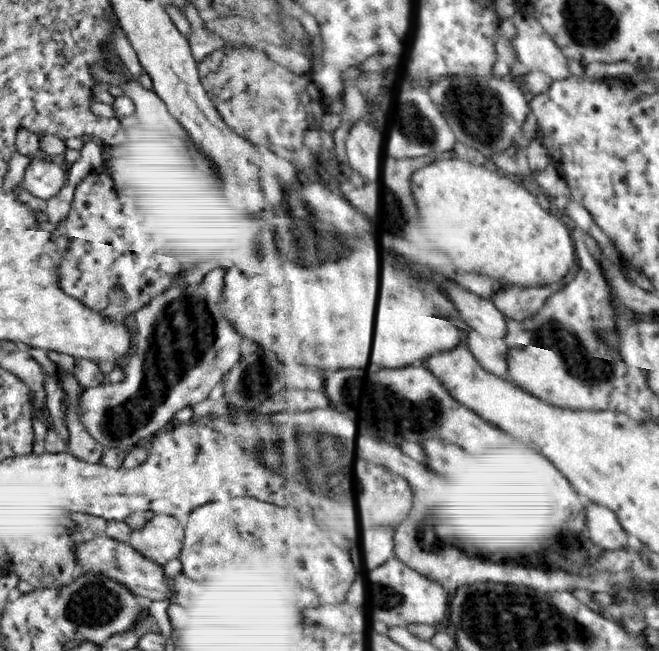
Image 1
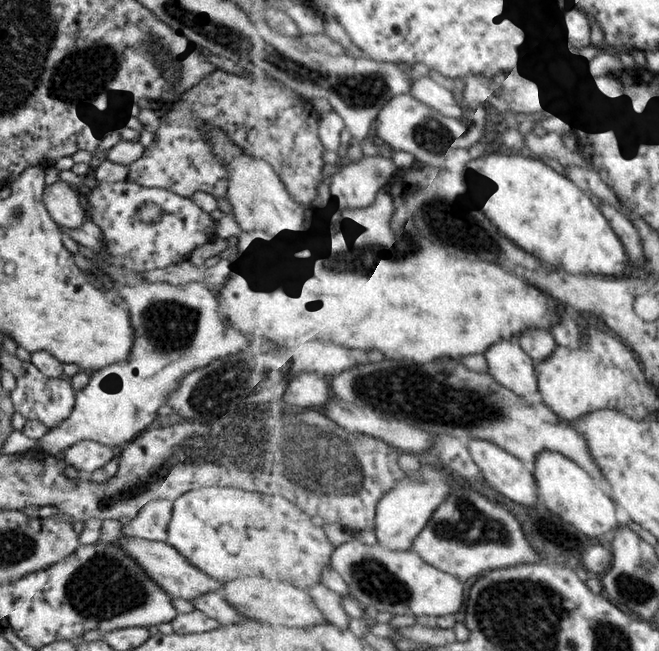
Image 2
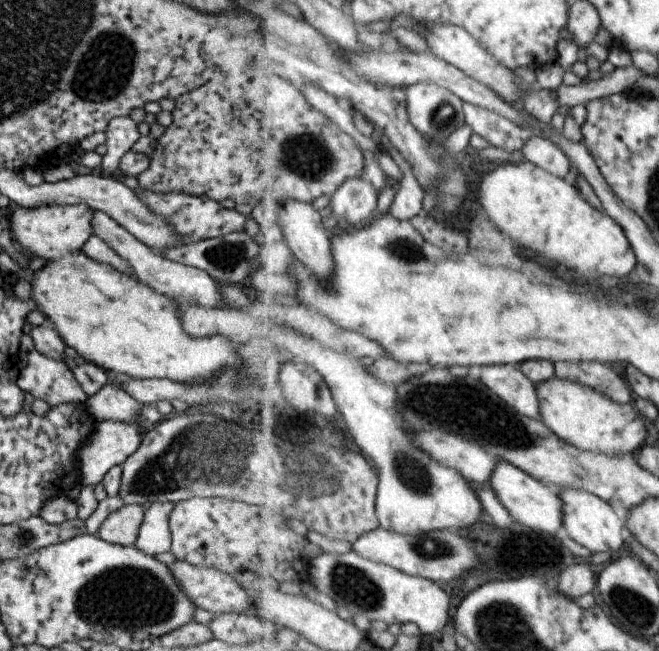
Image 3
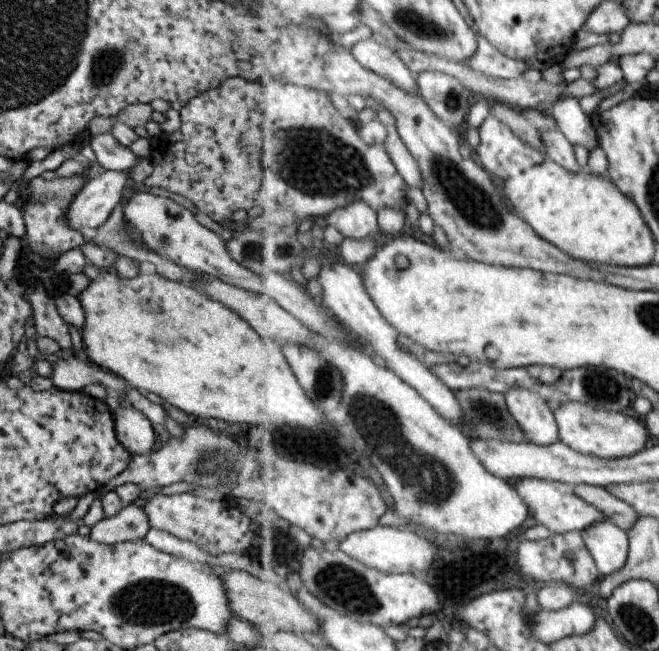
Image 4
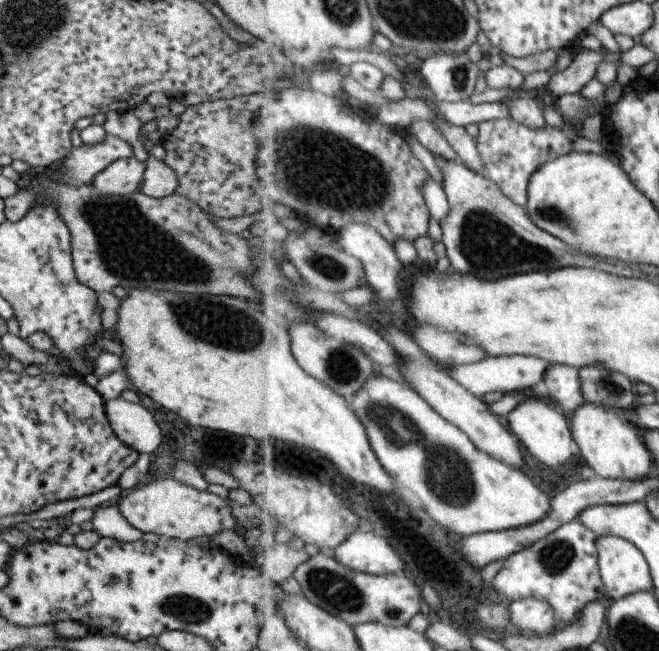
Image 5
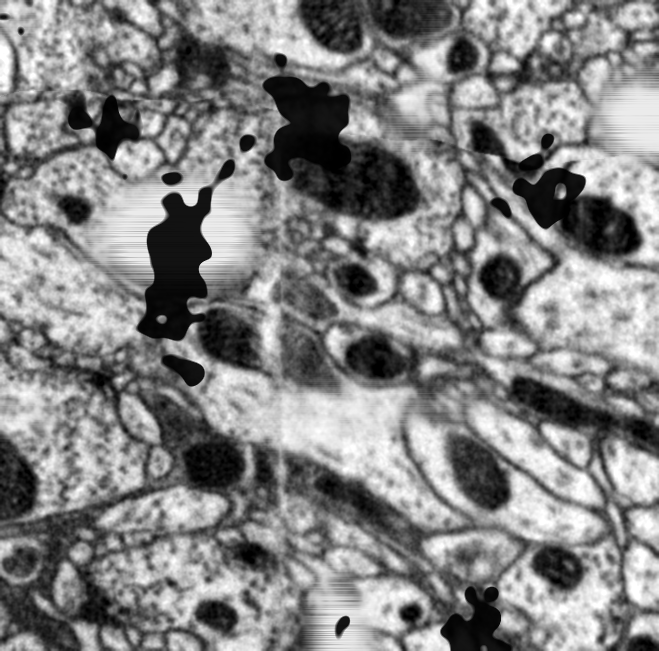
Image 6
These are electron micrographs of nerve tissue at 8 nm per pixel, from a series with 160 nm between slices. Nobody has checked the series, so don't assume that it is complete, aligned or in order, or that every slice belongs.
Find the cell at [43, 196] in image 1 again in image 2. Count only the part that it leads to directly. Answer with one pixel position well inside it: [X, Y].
[59, 200]

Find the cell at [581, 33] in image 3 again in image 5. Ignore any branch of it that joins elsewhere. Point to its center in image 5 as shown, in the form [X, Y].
[634, 19]

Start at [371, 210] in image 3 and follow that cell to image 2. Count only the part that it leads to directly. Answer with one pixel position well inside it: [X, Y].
[356, 185]

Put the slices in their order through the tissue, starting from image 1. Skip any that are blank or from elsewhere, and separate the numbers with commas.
1, 2, 3, 4, 5, 6

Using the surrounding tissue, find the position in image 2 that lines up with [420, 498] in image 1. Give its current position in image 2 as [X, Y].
[430, 487]

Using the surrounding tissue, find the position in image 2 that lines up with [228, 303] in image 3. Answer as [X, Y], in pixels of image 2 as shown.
[219, 312]

